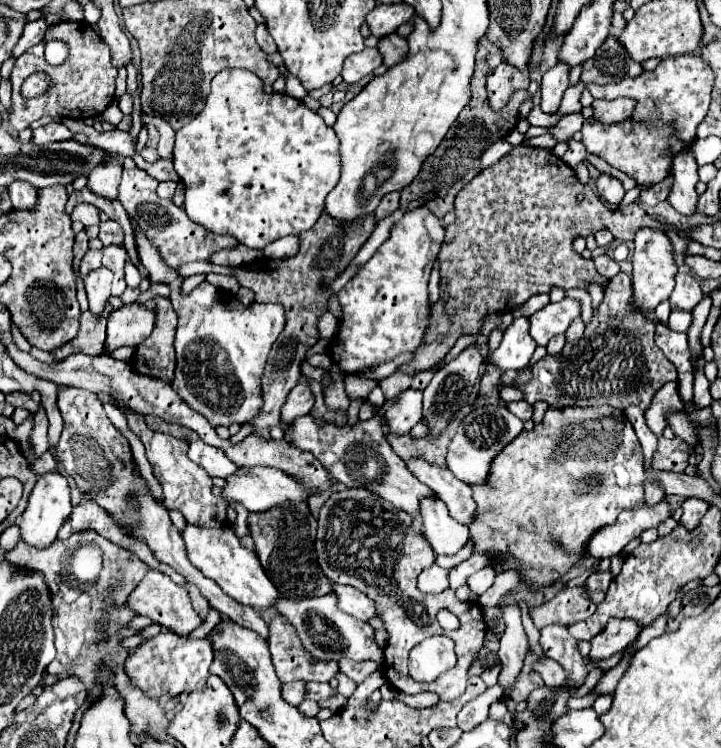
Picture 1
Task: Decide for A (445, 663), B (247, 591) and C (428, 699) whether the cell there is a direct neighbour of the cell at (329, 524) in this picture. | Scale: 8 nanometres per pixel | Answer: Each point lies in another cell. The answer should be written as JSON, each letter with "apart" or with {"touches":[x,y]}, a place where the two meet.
{"A":{"touches":[409,655]},"B":"apart","C":{"touches":[412,694]}}

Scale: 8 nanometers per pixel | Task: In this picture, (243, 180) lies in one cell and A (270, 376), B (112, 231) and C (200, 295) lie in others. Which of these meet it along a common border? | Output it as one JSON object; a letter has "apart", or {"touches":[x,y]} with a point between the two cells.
{"A":{"touches":[314,224]},"B":"apart","C":"apart"}

